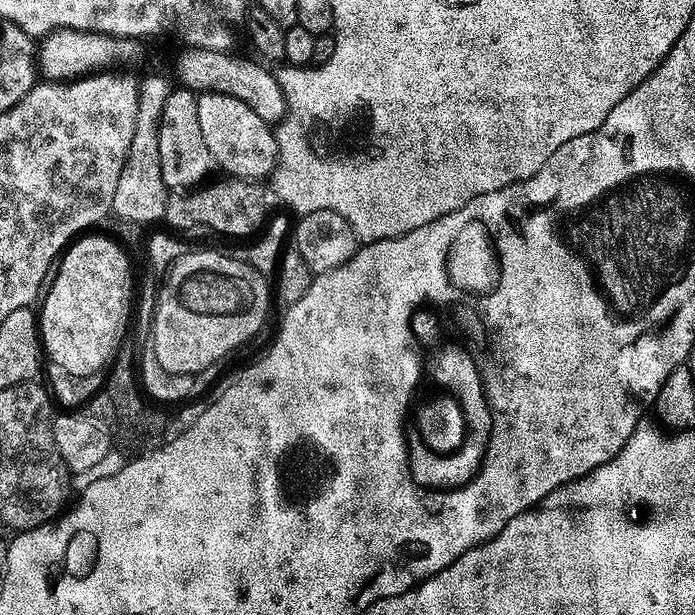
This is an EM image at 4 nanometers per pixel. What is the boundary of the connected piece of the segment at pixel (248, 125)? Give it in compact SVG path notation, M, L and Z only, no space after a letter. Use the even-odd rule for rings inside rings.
M202 92L196 97L199 125L206 137L206 146L213 161L225 168L232 178L263 181L263 176L271 177L277 170L278 151L273 125L268 124L246 102L217 92Z

